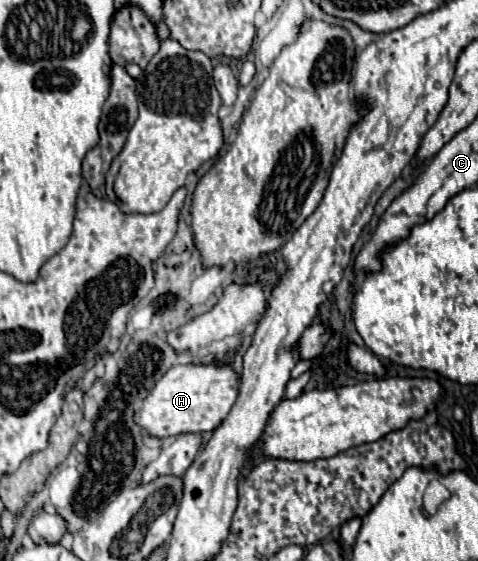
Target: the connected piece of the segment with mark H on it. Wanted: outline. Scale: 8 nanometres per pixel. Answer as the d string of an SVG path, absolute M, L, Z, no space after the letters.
M230 362L216 364L186 364L172 366L158 382L156 388L144 398L144 406L136 412L136 424L152 436L178 436L184 432L212 432L216 430L238 396L238 374Z

